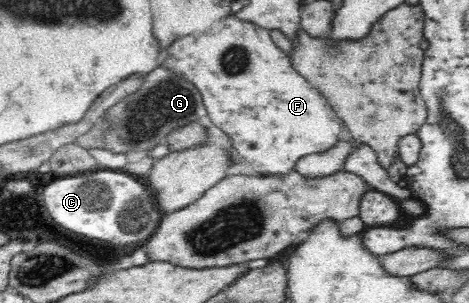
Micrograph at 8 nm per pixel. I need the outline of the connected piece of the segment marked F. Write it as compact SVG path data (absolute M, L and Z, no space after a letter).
M230 16L217 28L174 40L160 51L158 62L184 73L199 88L212 124L230 136L236 154L242 156L254 172L283 175L292 171L296 159L328 148L342 133L342 119L330 110L332 107L322 93L293 69L291 58L276 47L269 32L253 24L242 24Z

